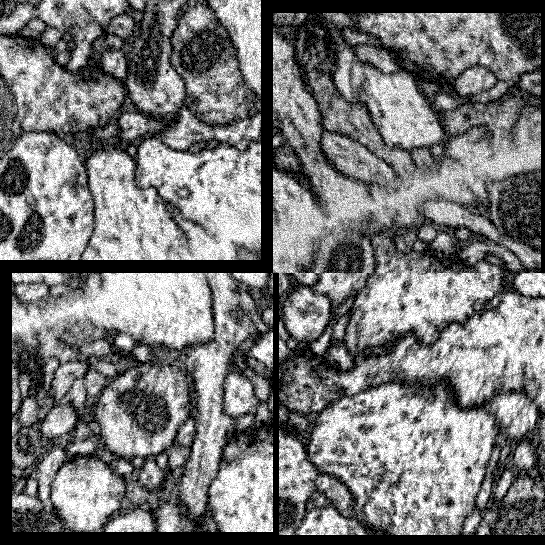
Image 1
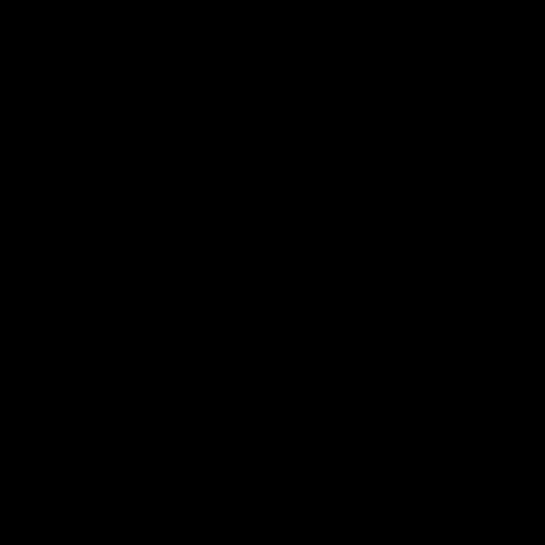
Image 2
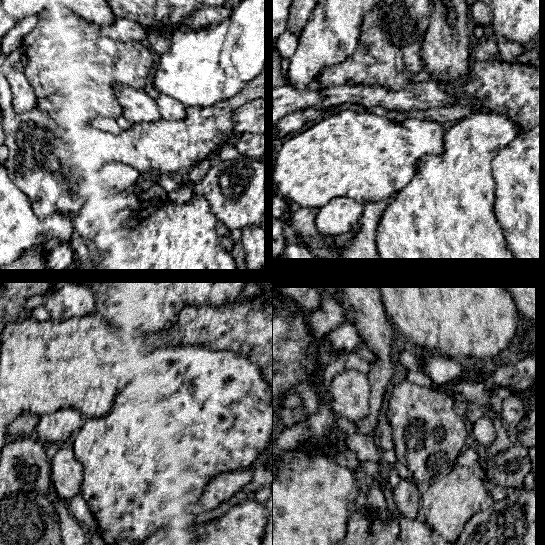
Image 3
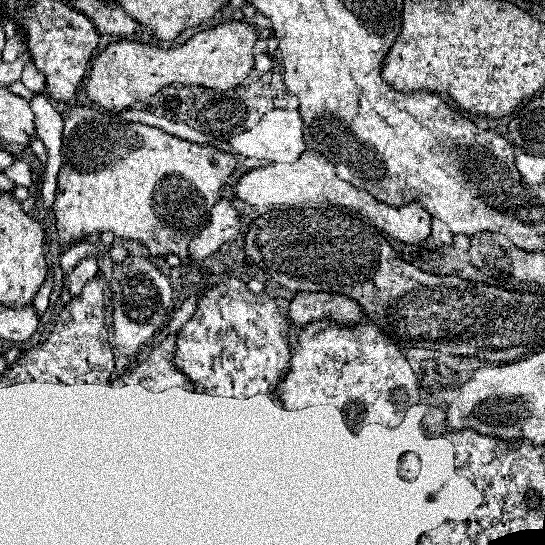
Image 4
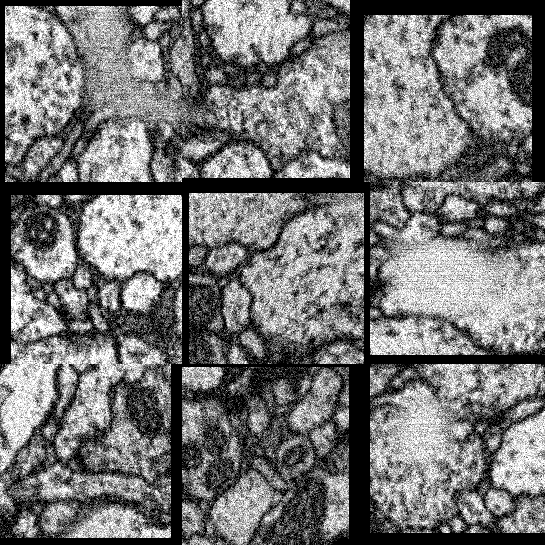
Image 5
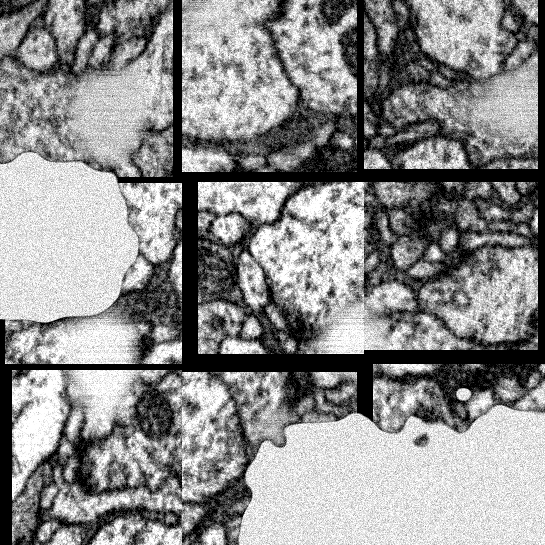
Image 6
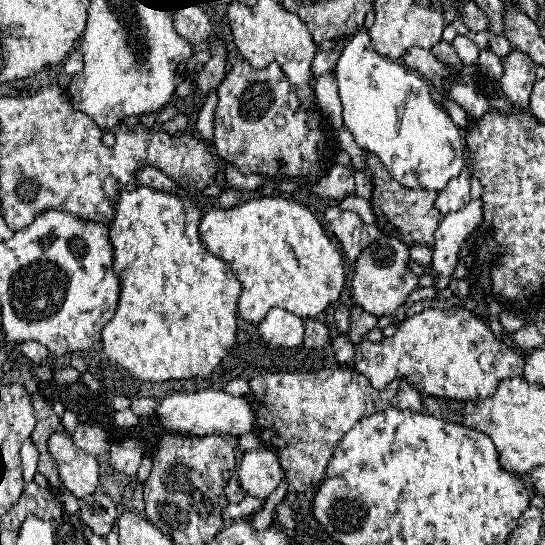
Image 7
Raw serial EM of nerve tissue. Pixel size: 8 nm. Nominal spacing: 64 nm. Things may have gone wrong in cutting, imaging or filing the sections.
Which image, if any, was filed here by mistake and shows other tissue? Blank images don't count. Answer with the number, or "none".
4

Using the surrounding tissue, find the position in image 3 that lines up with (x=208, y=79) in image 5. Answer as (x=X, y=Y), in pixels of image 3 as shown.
(x=476, y=52)

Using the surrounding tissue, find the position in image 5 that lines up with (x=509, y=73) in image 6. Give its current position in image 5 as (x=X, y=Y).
(x=301, y=57)

